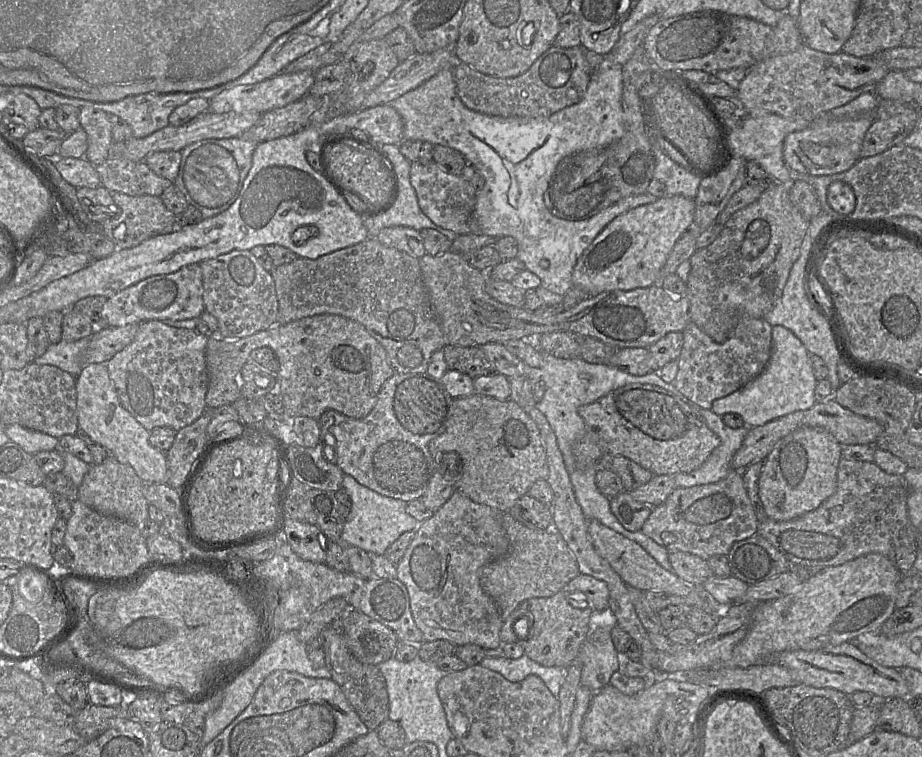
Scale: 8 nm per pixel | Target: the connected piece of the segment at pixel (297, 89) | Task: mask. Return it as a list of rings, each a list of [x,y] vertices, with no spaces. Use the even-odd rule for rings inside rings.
[[[313,71],[280,72],[264,81],[250,85],[239,85],[221,92],[210,100],[208,110],[218,114],[227,112],[264,114],[270,110],[298,101],[307,95],[314,83],[314,79],[315,72]]]

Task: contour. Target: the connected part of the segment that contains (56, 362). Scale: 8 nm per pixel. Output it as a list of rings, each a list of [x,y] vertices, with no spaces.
[[[83,338],[75,342],[63,340],[51,344],[47,351],[36,357],[34,362],[38,365],[52,365],[78,377],[83,369],[81,354],[88,347],[90,338]]]

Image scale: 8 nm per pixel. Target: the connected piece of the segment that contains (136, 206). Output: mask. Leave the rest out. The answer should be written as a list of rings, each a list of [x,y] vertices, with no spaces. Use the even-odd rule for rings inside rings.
[[[119,192],[111,194],[121,213],[118,218],[105,220],[102,223],[102,233],[115,244],[117,249],[135,247],[151,237],[169,234],[178,227],[178,218],[166,208],[161,197],[145,194],[130,196]]]

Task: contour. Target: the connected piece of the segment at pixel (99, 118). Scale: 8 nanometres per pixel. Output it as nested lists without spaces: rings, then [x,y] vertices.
[[[84,107],[80,109],[80,126],[87,134],[85,158],[96,167],[109,158],[112,124],[104,111]]]

